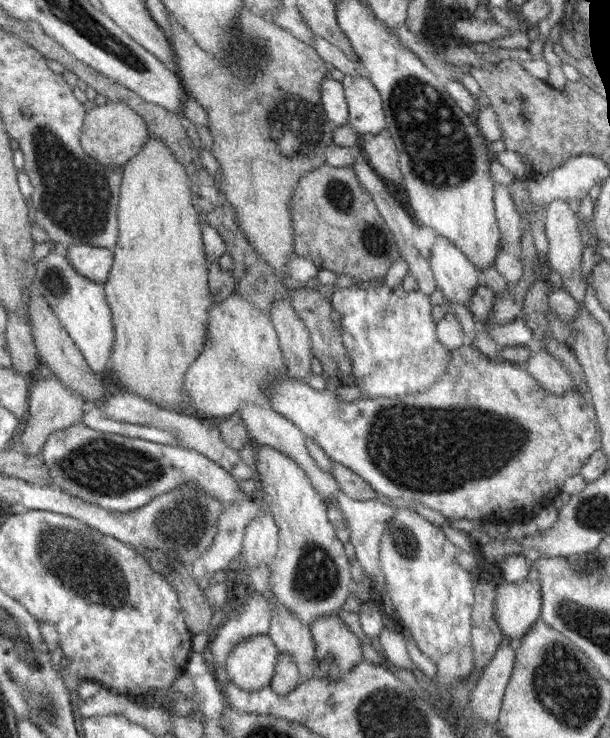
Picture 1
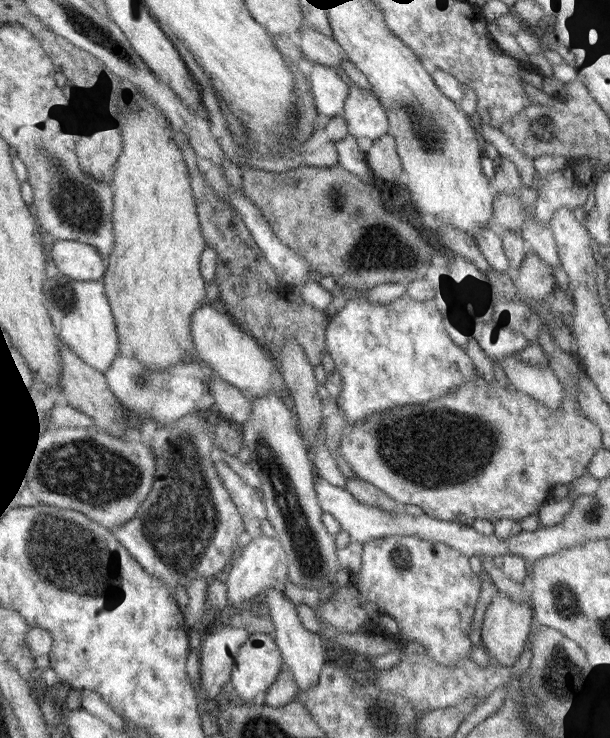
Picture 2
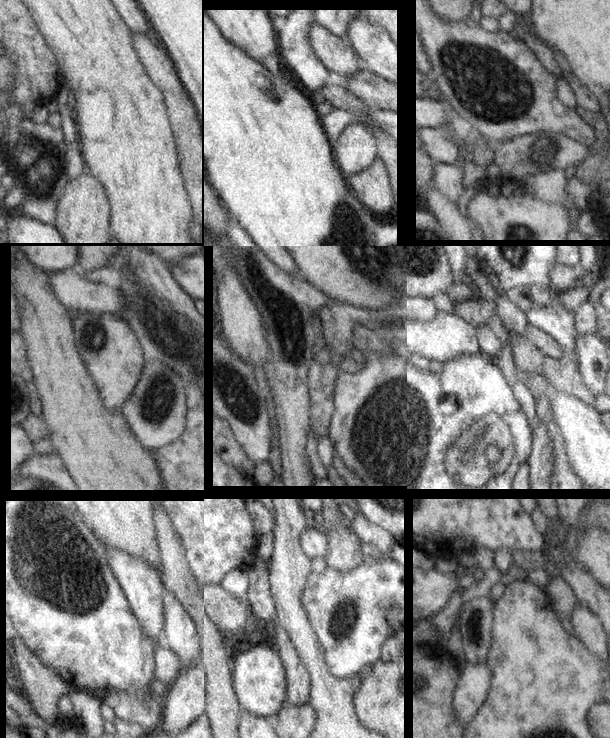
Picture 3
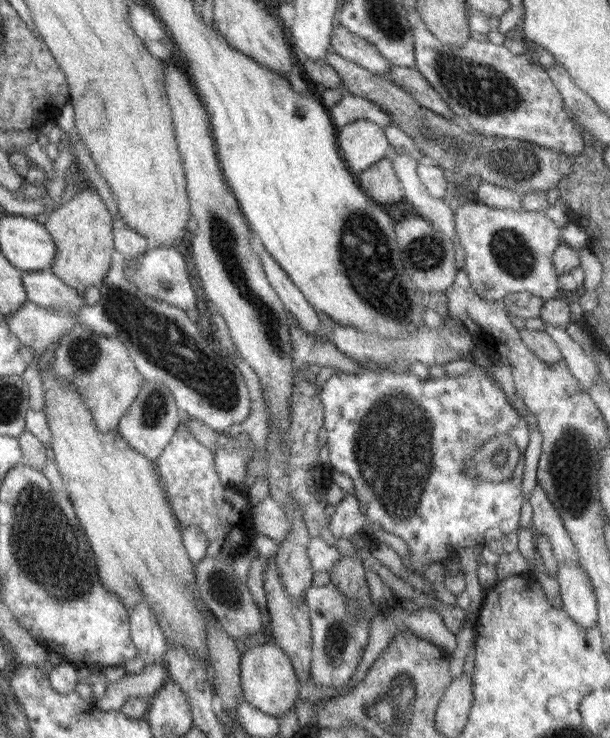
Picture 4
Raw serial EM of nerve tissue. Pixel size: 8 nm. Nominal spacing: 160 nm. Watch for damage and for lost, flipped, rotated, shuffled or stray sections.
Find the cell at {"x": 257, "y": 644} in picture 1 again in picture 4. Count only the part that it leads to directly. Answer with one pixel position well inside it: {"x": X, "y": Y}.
{"x": 270, "y": 683}

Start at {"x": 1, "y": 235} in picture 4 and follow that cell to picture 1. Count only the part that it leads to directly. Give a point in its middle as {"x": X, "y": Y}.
{"x": 94, "y": 263}

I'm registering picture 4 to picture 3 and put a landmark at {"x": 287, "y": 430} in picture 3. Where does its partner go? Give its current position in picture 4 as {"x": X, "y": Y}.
{"x": 278, "y": 436}

